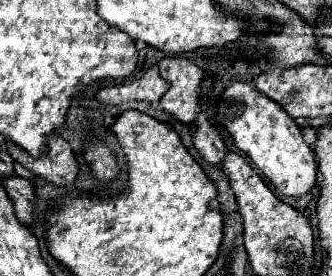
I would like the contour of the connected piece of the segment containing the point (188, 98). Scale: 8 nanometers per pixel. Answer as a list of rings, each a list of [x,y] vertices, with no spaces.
[[[165,57],[159,61],[159,73],[169,83],[169,91],[161,97],[165,113],[193,127],[199,113],[199,91],[203,71],[183,57]]]

